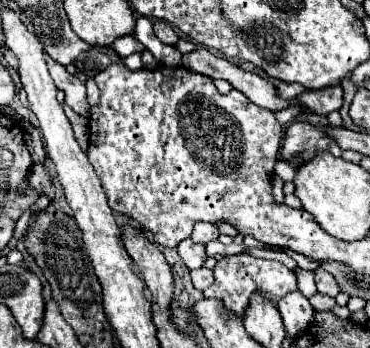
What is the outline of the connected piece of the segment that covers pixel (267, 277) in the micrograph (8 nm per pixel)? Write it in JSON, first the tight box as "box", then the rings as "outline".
{"box":[204,252,298,318],"outline":[[[246,252],[236,254],[236,256],[226,256],[226,258],[218,260],[218,264],[214,268],[214,278],[216,278],[214,284],[204,290],[204,296],[220,300],[226,306],[226,310],[230,310],[238,318],[244,318],[246,308],[250,306],[250,298],[256,292],[260,292],[262,296],[266,296],[268,300],[272,300],[276,304],[278,298],[284,298],[284,294],[290,294],[290,292],[298,290],[296,274],[292,270],[288,270],[284,264],[274,262],[274,260],[252,258]]]}

